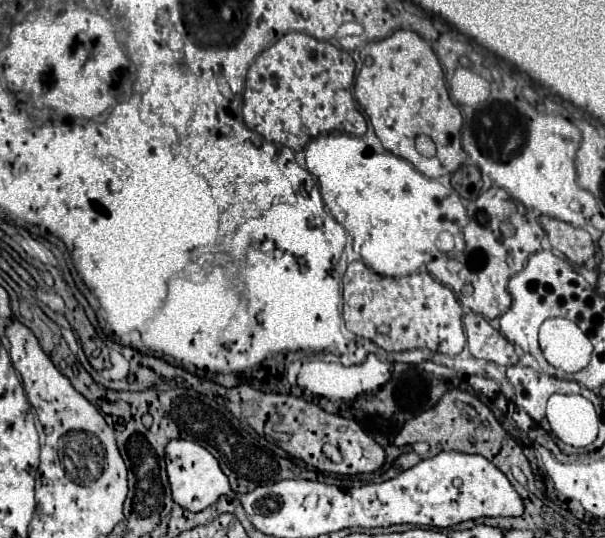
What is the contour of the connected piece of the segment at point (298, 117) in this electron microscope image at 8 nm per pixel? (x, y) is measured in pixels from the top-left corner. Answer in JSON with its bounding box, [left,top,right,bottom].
[243,33,367,151]

